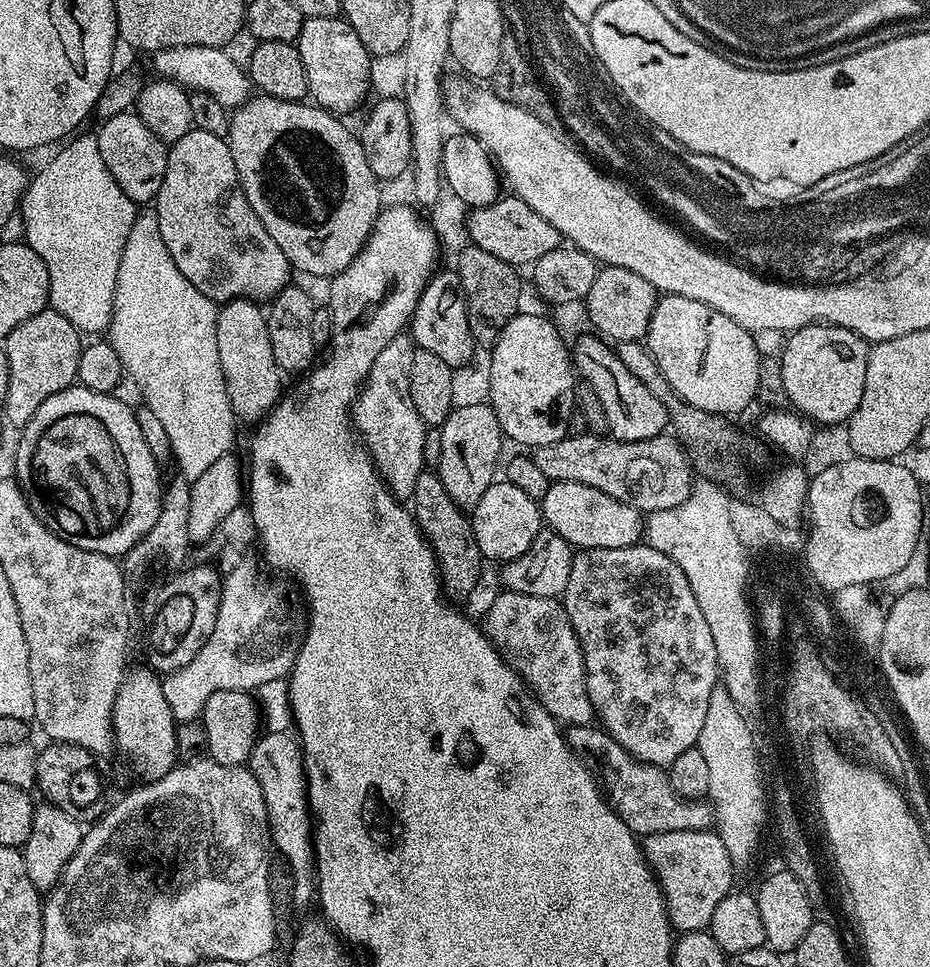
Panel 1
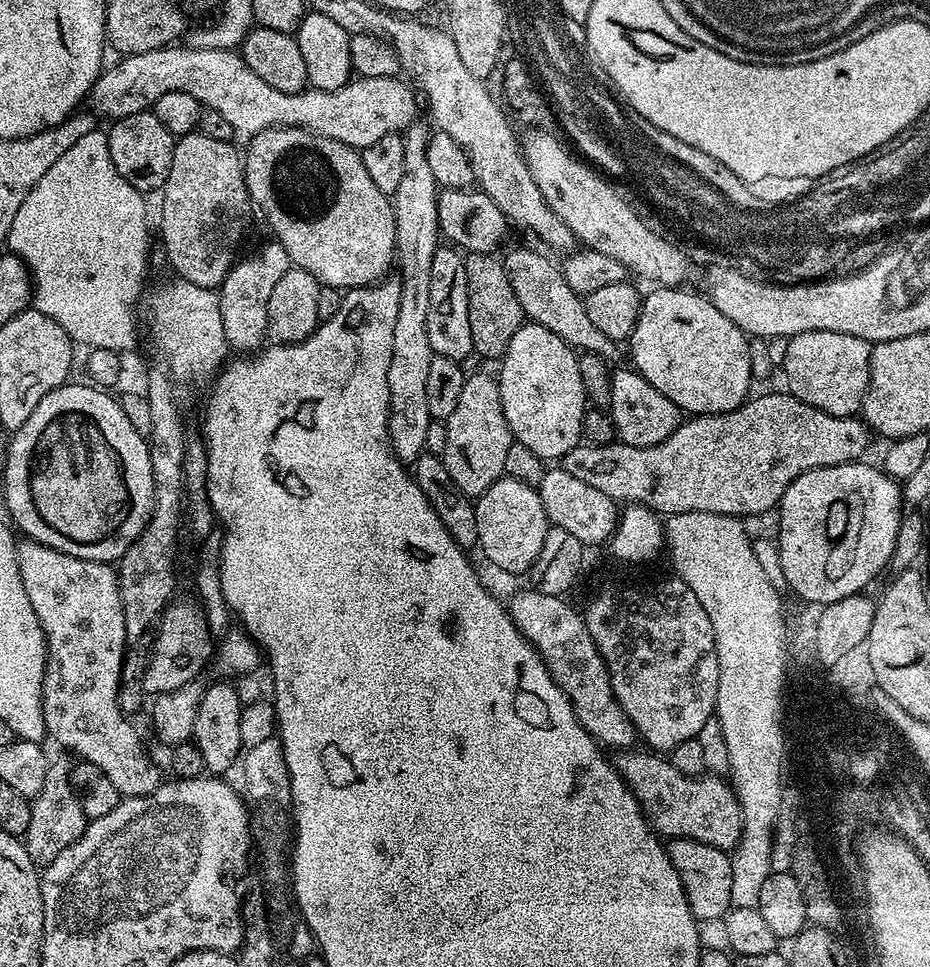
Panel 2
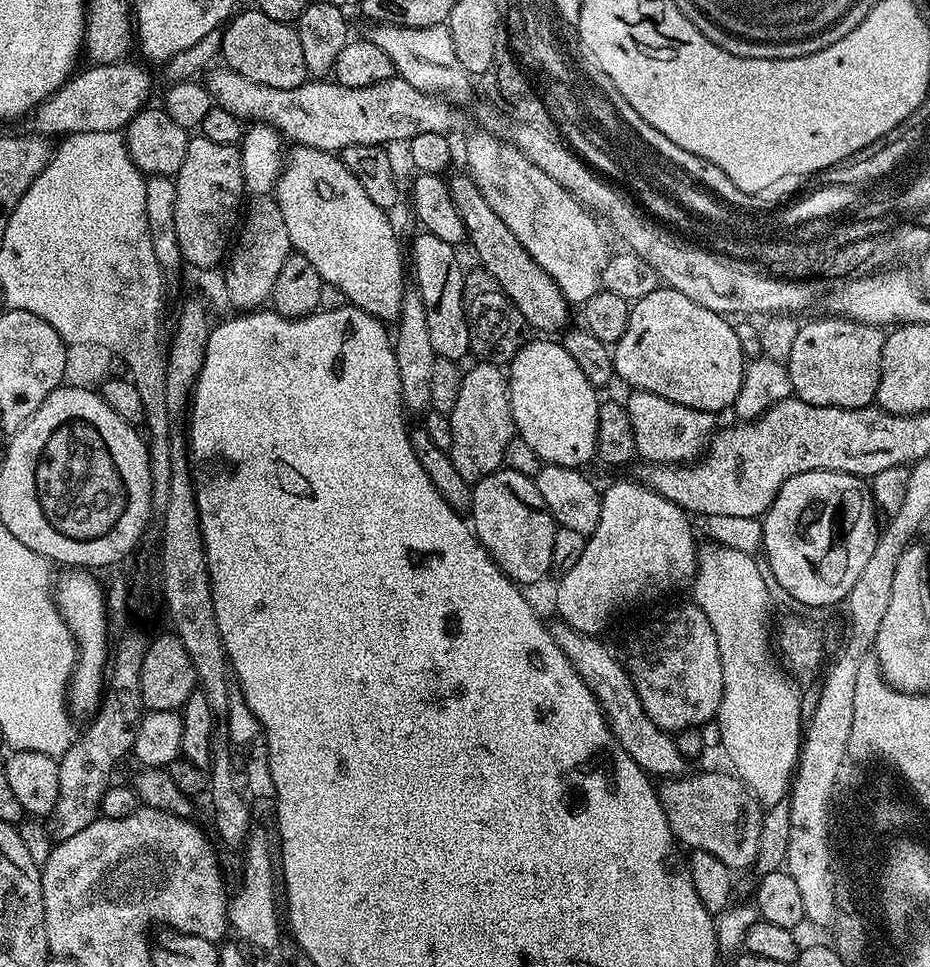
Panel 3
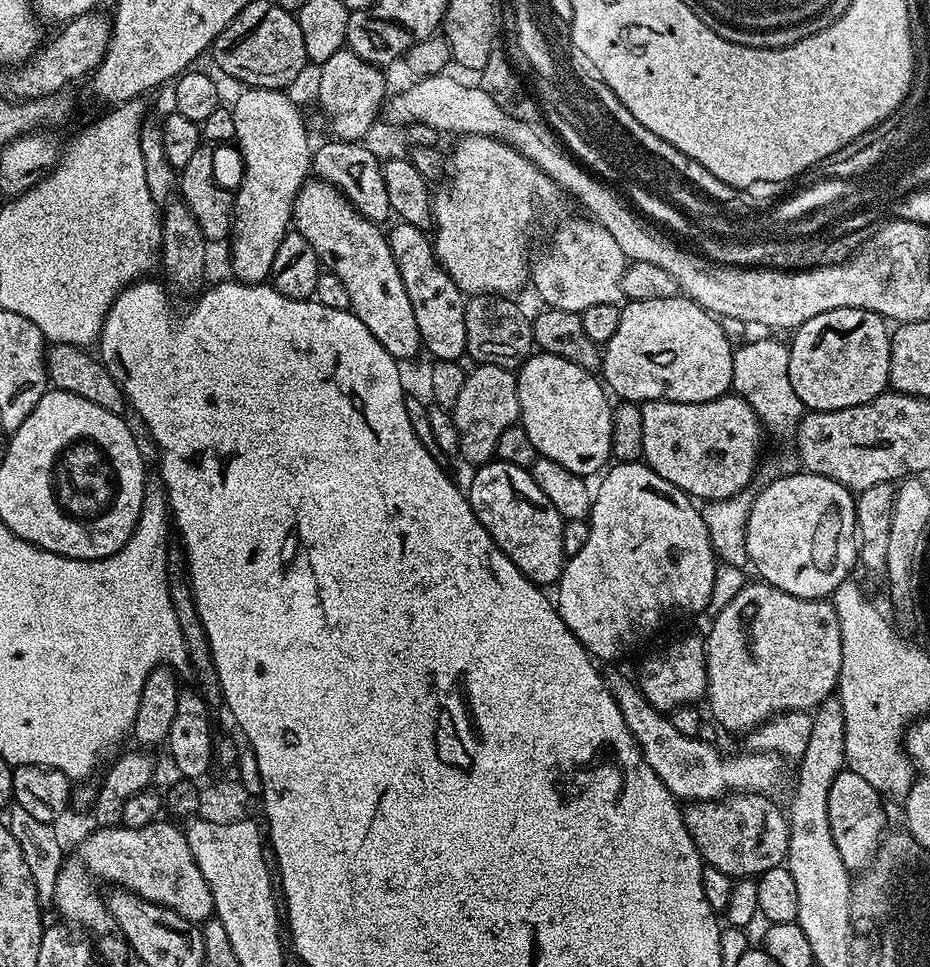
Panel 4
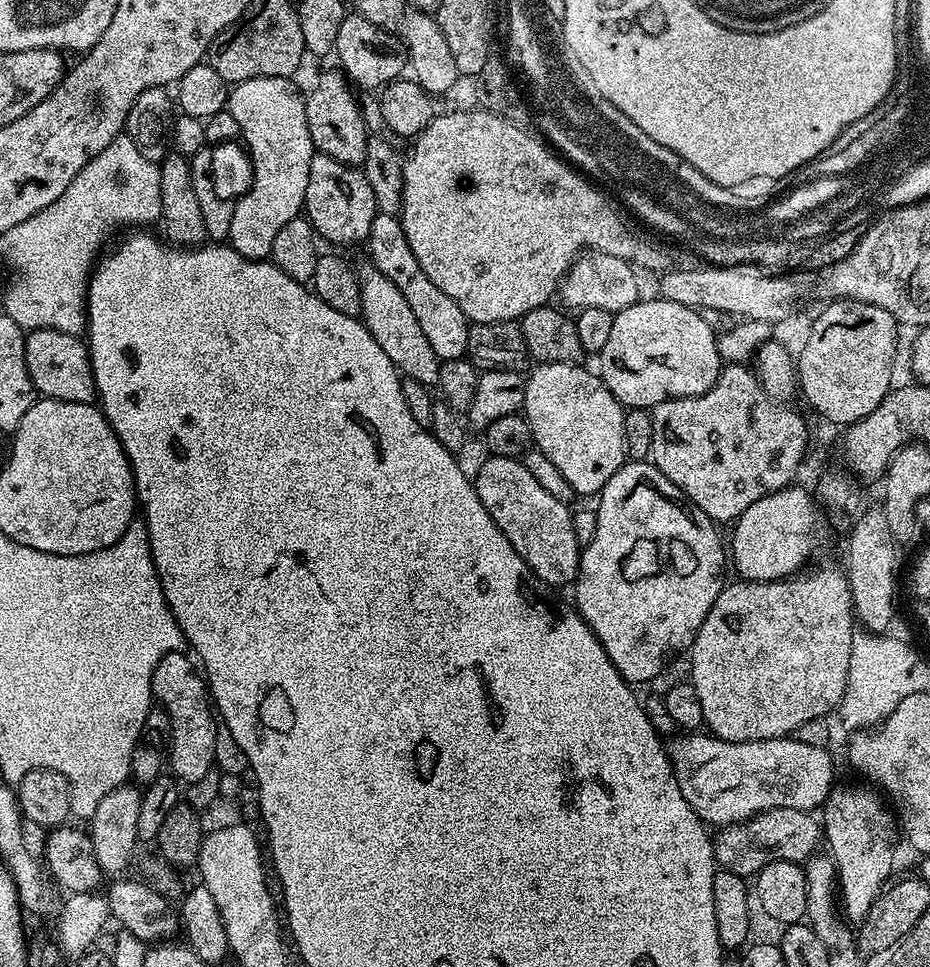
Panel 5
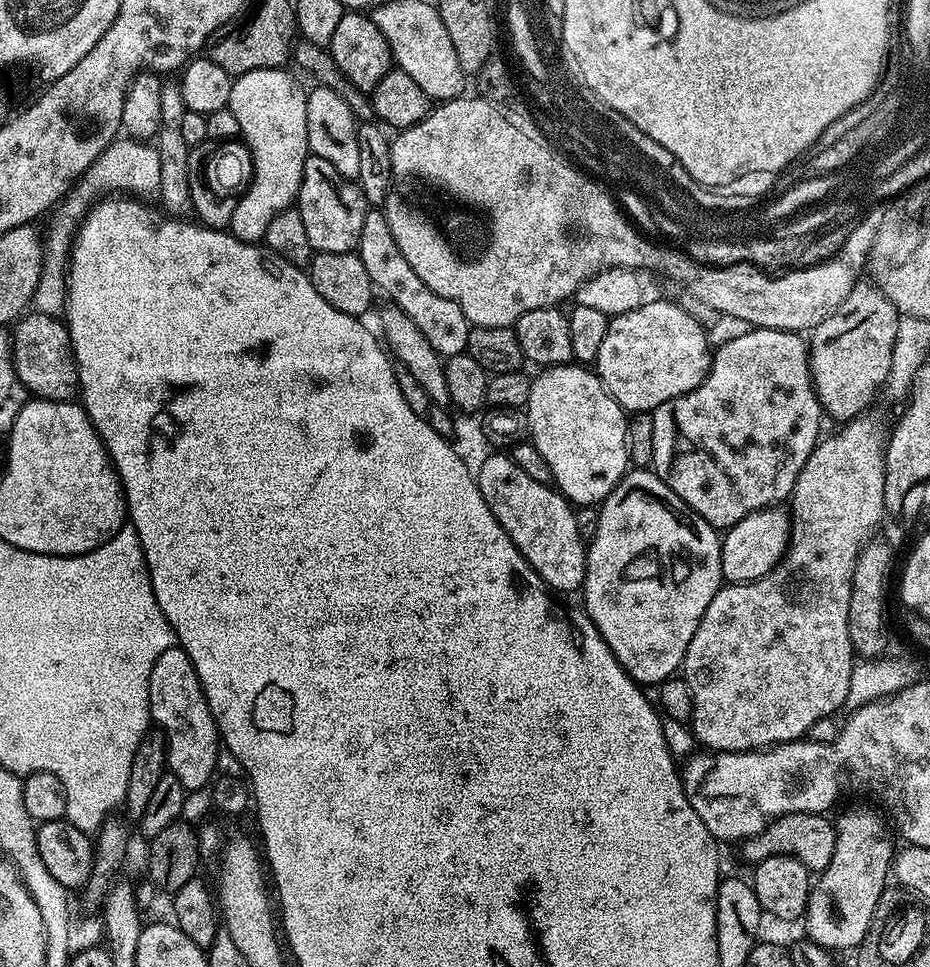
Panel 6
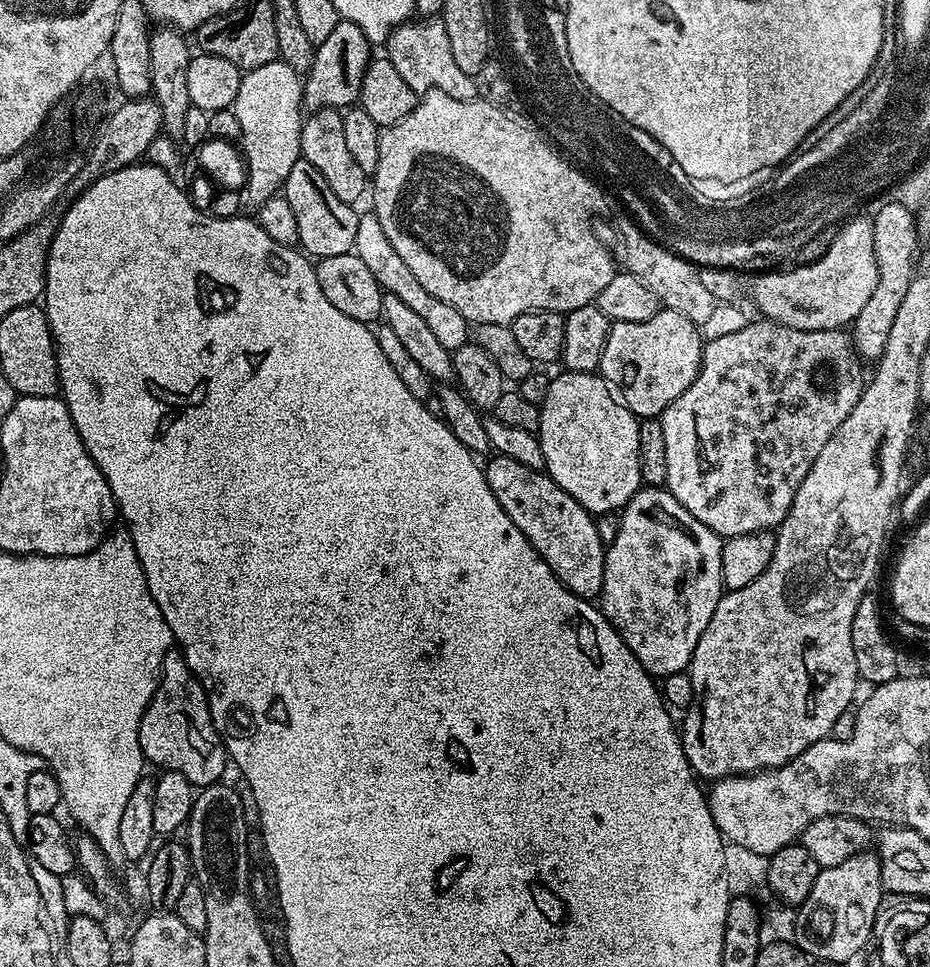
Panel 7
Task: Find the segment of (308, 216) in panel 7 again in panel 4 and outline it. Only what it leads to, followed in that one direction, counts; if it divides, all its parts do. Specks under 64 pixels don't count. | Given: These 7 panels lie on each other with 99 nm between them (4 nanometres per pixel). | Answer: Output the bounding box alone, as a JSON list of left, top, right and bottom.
[312,138,393,222]

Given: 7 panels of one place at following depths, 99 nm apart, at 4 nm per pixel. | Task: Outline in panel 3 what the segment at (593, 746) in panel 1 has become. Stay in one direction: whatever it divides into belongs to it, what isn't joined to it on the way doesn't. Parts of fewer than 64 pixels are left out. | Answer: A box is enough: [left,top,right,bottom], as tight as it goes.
[658,770,766,870]

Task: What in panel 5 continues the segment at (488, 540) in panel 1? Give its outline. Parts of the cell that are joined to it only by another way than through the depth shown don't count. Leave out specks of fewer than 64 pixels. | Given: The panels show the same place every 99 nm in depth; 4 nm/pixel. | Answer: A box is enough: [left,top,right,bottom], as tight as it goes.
[474,455,582,585]

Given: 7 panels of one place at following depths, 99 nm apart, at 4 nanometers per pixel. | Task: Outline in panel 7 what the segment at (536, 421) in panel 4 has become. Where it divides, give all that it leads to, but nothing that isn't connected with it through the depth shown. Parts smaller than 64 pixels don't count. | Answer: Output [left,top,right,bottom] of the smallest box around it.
[540,371,642,514]

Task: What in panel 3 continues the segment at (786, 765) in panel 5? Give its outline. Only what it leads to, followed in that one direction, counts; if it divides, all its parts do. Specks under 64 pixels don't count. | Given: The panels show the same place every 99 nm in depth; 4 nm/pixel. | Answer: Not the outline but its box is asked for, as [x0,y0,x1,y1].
[550,622,685,777]

